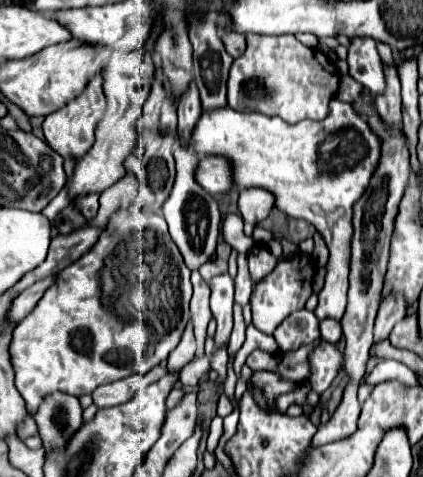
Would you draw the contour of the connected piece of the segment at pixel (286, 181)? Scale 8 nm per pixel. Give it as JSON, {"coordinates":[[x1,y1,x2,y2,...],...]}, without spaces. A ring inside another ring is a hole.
{"coordinates":[[332,98,332,106,328,106,328,118,324,120,300,120,296,124,286,124,282,118,272,118,256,112,236,112,228,106,216,110,202,110,200,122,196,122,190,140,196,154,206,156,222,156,230,162,234,186,238,188,264,188,274,194,274,206,290,218,302,218,316,226,316,230,324,236,330,260,328,274,322,292,318,294,316,316,318,320,332,318,340,320,346,310,346,294,348,294,348,266,350,266,350,238,352,238,352,204,362,196,368,188,370,176,380,158,380,140,370,132,366,120,358,116,350,104]]}

